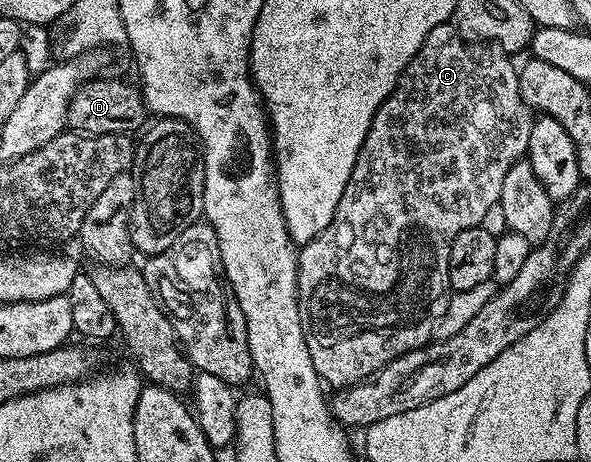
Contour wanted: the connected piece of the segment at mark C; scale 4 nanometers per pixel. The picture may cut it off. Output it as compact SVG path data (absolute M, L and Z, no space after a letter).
M451 21L437 25L437 29L433 29L433 33L425 37L425 41L421 41L421 49L417 49L413 61L409 61L409 65L400 75L393 93L379 106L373 117L361 153L353 165L349 185L345 185L345 193L341 193L341 201L337 201L333 221L329 221L329 225L317 237L298 248L299 316L305 345L309 345L309 357L313 357L313 369L317 369L320 380L327 385L332 383L335 389L353 387L372 378L375 372L392 363L394 359L421 349L436 338L439 322L445 317L453 294L449 281L449 253L453 249L453 241L457 241L457 237L465 229L480 226L485 213L501 197L501 185L505 185L505 175L527 154L533 112L521 97L516 64L511 64L507 57L478 59L470 50L474 51L467 40L461 38L459 28Z

